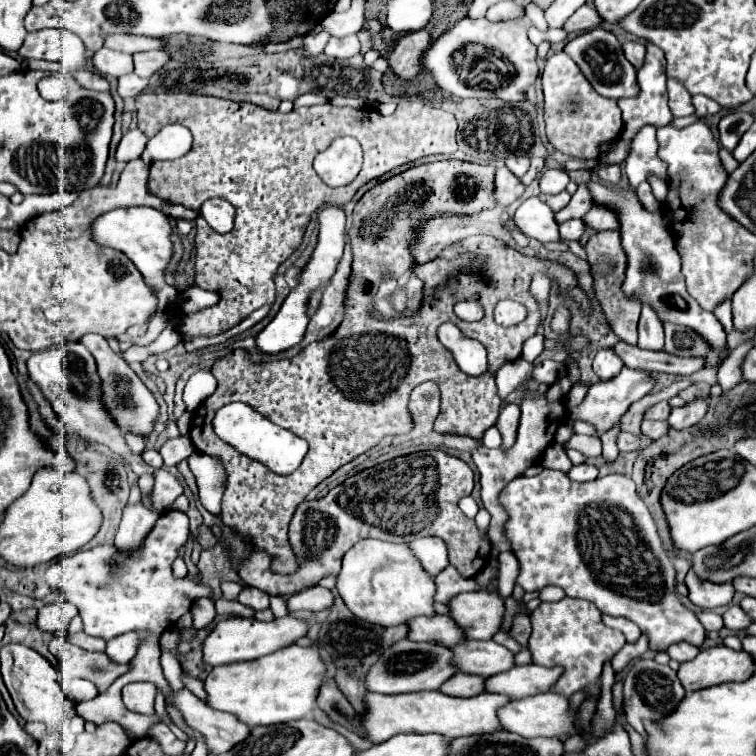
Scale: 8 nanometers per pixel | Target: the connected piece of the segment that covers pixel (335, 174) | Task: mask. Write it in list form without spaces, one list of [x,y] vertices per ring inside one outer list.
[[[335,138],[327,150],[315,156],[313,168],[329,186],[349,184],[361,170],[361,146],[355,138]]]

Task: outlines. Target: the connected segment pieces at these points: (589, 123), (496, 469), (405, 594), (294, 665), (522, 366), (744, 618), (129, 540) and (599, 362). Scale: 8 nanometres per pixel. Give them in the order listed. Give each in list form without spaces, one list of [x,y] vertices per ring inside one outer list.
[[[565,52],[547,58],[541,80],[545,94],[543,118],[551,146],[573,158],[599,158],[599,144],[617,138],[623,128],[617,102],[597,94],[593,86],[587,82],[587,78],[581,74],[579,66]]]
[[[525,396],[521,402],[521,422],[519,422],[519,432],[517,432],[517,440],[509,450],[489,450],[483,444],[479,444],[473,450],[473,460],[481,472],[481,500],[483,506],[491,512],[491,524],[489,524],[489,540],[491,544],[497,548],[497,552],[507,552],[511,550],[509,540],[505,538],[505,524],[507,524],[507,512],[499,502],[499,494],[501,490],[515,478],[523,476],[523,472],[533,466],[539,458],[539,454],[543,454],[543,450],[553,442],[553,436],[561,424],[561,420],[565,420],[567,412],[563,402],[555,402],[553,406],[547,404],[545,396],[537,398],[537,396]]]
[[[359,540],[345,556],[343,556],[343,570],[337,576],[337,590],[345,600],[347,608],[355,612],[361,620],[371,620],[373,624],[405,624],[417,616],[435,616],[435,578],[425,572],[419,564],[415,554],[407,544],[393,544],[383,540]]]
[[[297,644],[251,662],[215,666],[205,680],[205,690],[209,694],[207,706],[235,714],[249,726],[269,726],[299,720],[315,708],[325,670],[327,666],[315,648]]]
[[[517,358],[515,362],[503,364],[495,372],[495,380],[497,380],[497,388],[499,388],[499,398],[505,400],[505,396],[509,396],[519,384],[527,382],[529,376],[531,376],[531,364],[525,362],[523,358]]]
[[[729,606],[729,610],[723,614],[723,622],[725,622],[725,628],[737,632],[747,628],[751,624],[751,618],[739,606]]]
[[[127,504],[123,508],[123,518],[115,536],[115,546],[123,552],[139,550],[139,542],[143,542],[143,536],[147,536],[147,532],[155,526],[157,518],[159,514],[149,510],[145,504]]]
[[[609,348],[601,350],[593,360],[593,372],[599,376],[599,380],[611,380],[621,372],[621,368],[623,368],[623,362]]]

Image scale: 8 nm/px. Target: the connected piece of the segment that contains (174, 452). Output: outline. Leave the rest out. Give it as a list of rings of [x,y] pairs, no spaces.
[[[187,436],[167,440],[159,450],[159,454],[163,456],[165,466],[177,466],[181,460],[189,458],[191,452],[195,452],[195,446],[191,444],[191,440]]]

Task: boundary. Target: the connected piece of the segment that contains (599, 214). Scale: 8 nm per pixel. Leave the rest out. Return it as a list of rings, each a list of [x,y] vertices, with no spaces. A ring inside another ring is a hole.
[[[593,206],[587,212],[587,216],[583,216],[583,222],[589,228],[597,230],[597,232],[601,232],[601,230],[619,230],[619,222],[611,216],[611,212],[607,212],[607,208],[595,208]]]

